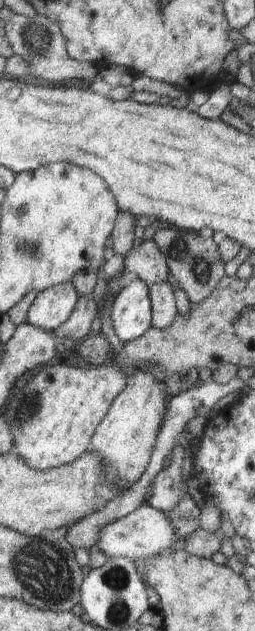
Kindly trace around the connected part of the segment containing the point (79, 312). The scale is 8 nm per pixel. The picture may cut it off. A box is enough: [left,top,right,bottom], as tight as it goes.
[53,294,99,341]

